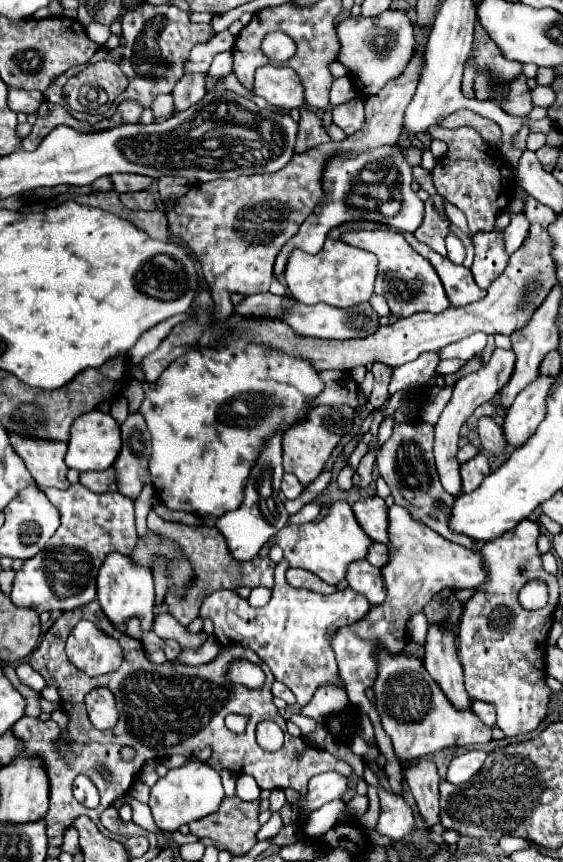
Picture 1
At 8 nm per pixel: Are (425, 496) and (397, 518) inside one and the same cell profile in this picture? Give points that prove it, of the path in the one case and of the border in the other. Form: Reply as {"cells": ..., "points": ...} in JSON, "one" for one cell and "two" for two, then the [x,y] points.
{"cells":"two","points":[[395,503],[404,507],[405,511],[409,512],[409,515],[420,519],[421,523],[432,528],[434,532],[438,532],[440,536],[456,542]]}

